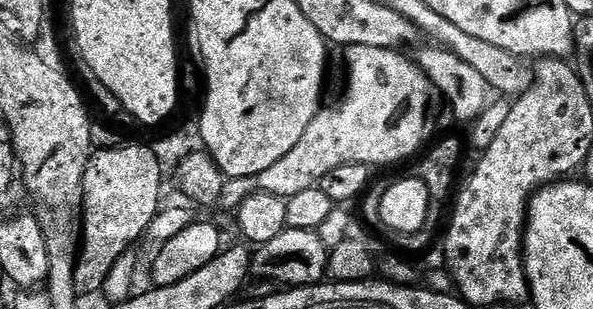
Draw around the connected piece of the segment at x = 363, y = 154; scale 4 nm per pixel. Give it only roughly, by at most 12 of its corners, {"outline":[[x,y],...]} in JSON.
{"outline":[[347,46],[349,91],[224,205],[287,199],[339,164],[407,161],[435,91],[401,50]]}

